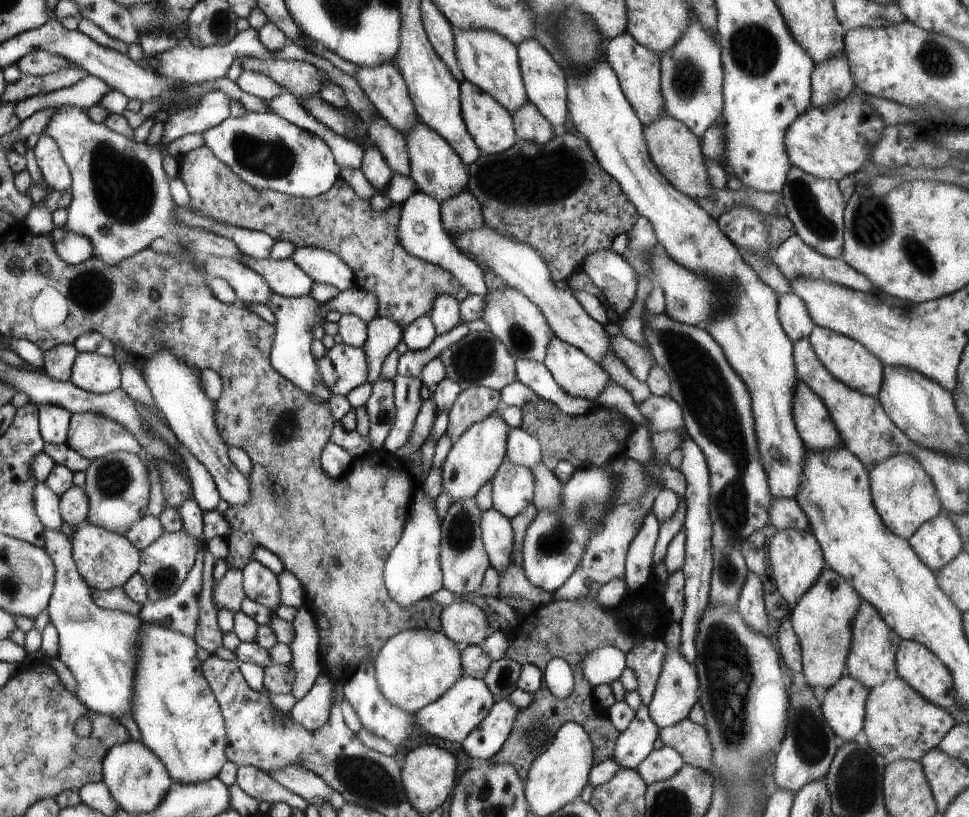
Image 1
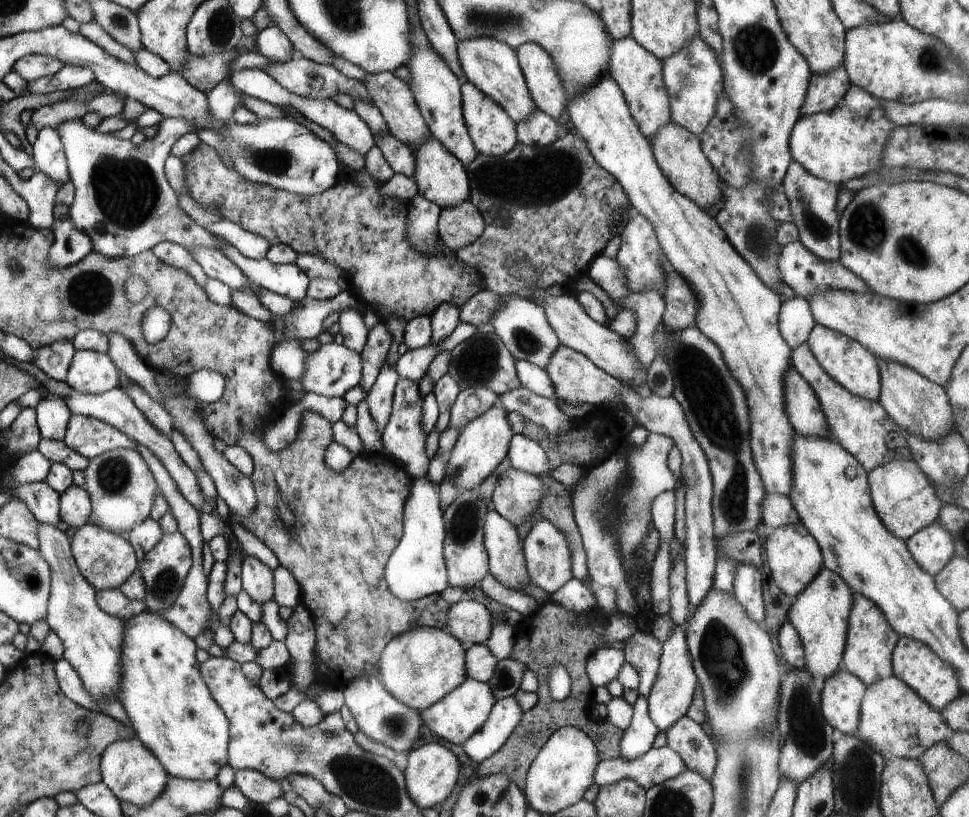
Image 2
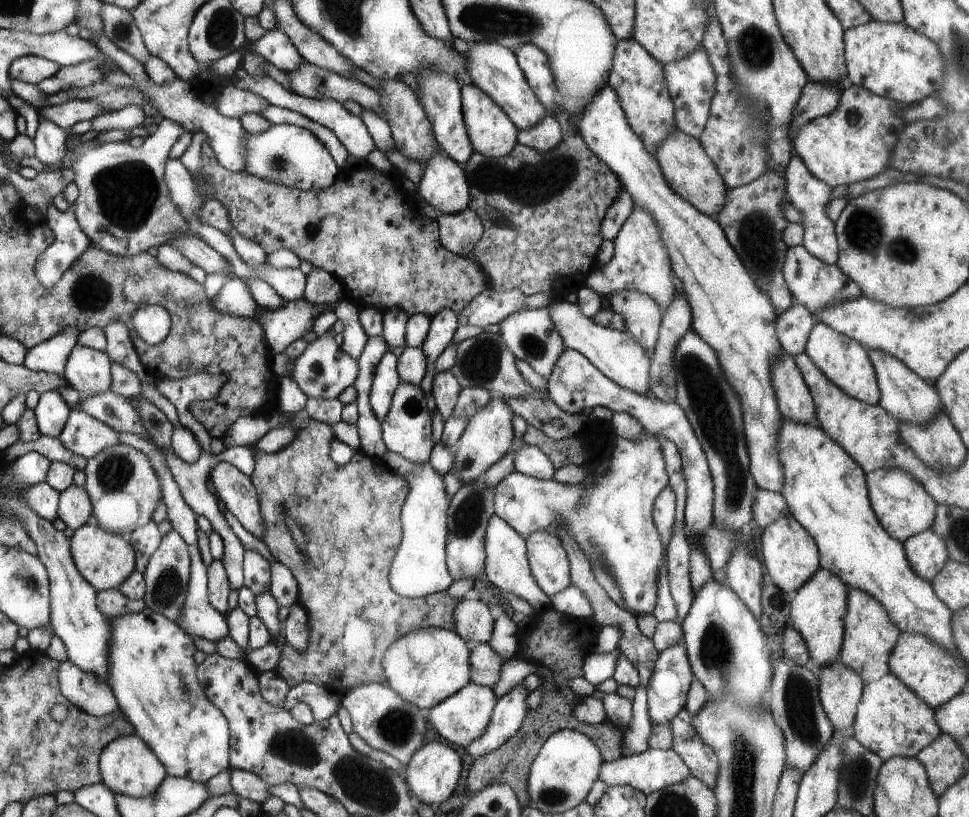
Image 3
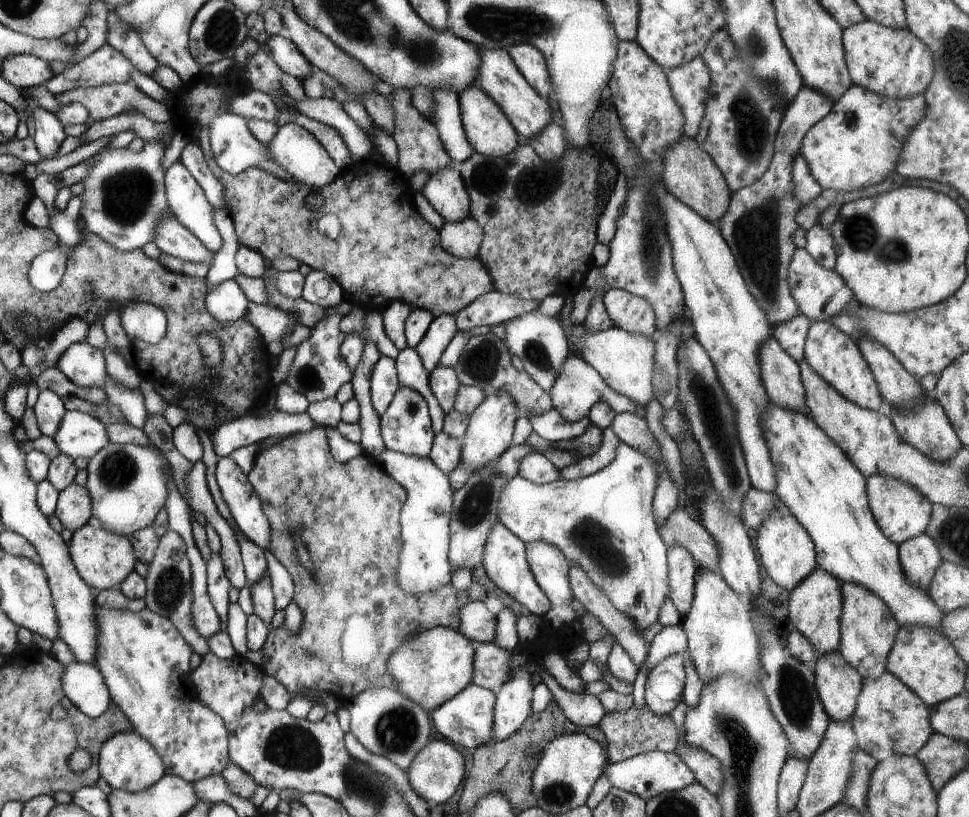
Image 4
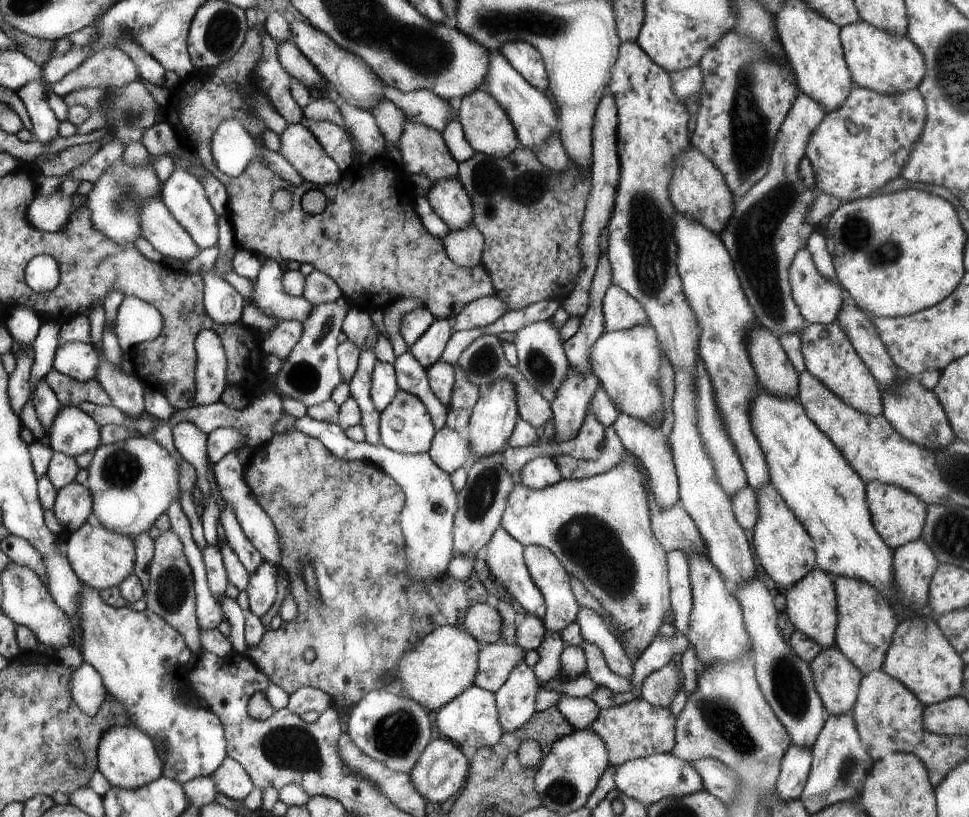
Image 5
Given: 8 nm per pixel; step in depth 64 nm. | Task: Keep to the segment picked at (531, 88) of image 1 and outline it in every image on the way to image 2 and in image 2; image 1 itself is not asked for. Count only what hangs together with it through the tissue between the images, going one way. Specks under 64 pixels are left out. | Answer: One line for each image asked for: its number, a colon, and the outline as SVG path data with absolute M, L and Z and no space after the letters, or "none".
2: M521 44L515 50L519 58L519 68L527 82L529 94L537 106L537 110L545 112L547 116L559 120L561 112L565 110L565 86L557 74L557 68L547 54L545 48L539 44Z

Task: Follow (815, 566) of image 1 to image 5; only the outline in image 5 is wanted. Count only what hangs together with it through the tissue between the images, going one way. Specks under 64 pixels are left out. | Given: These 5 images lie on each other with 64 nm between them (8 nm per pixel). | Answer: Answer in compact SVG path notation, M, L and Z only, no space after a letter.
M765 484L755 490L757 494L757 522L753 526L753 550L759 558L761 568L765 574L779 586L791 588L797 584L805 574L815 570L815 552L813 542L809 534L803 530L803 526L795 520L791 510L785 506L785 502L777 496L775 488L771 484Z

